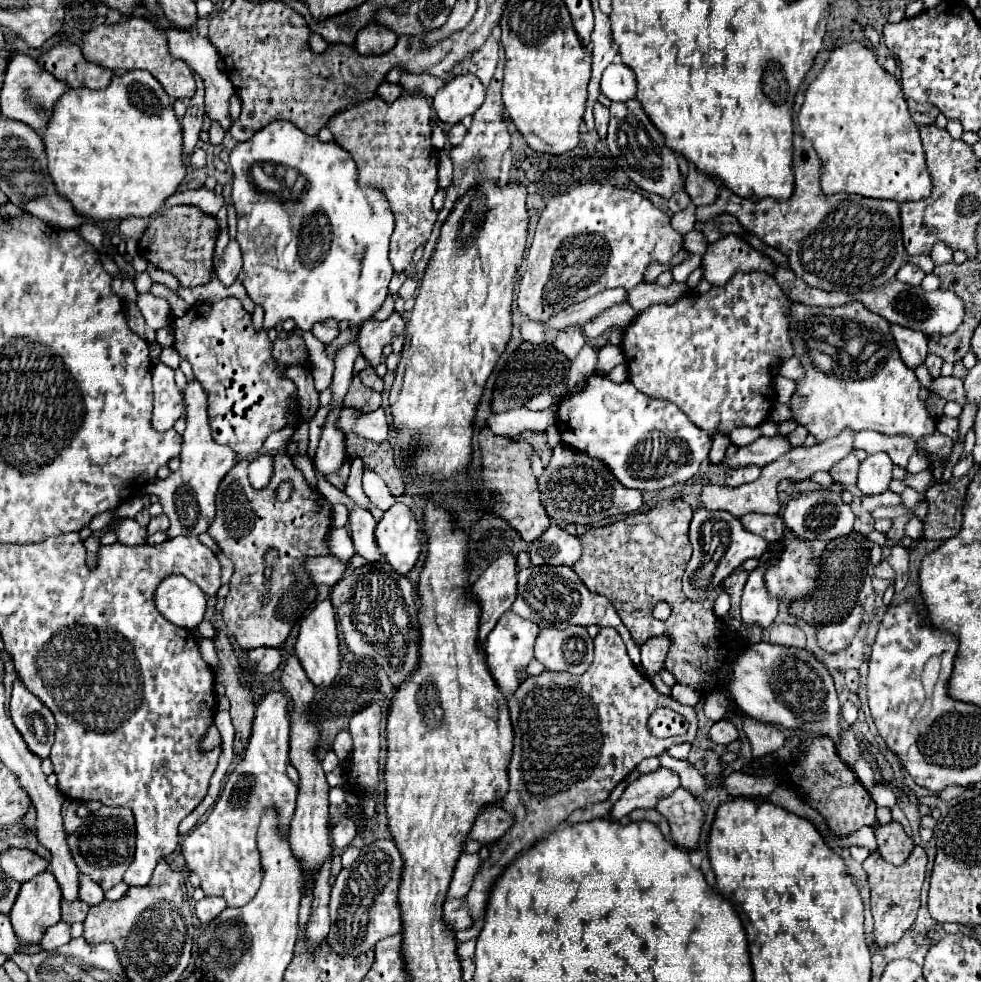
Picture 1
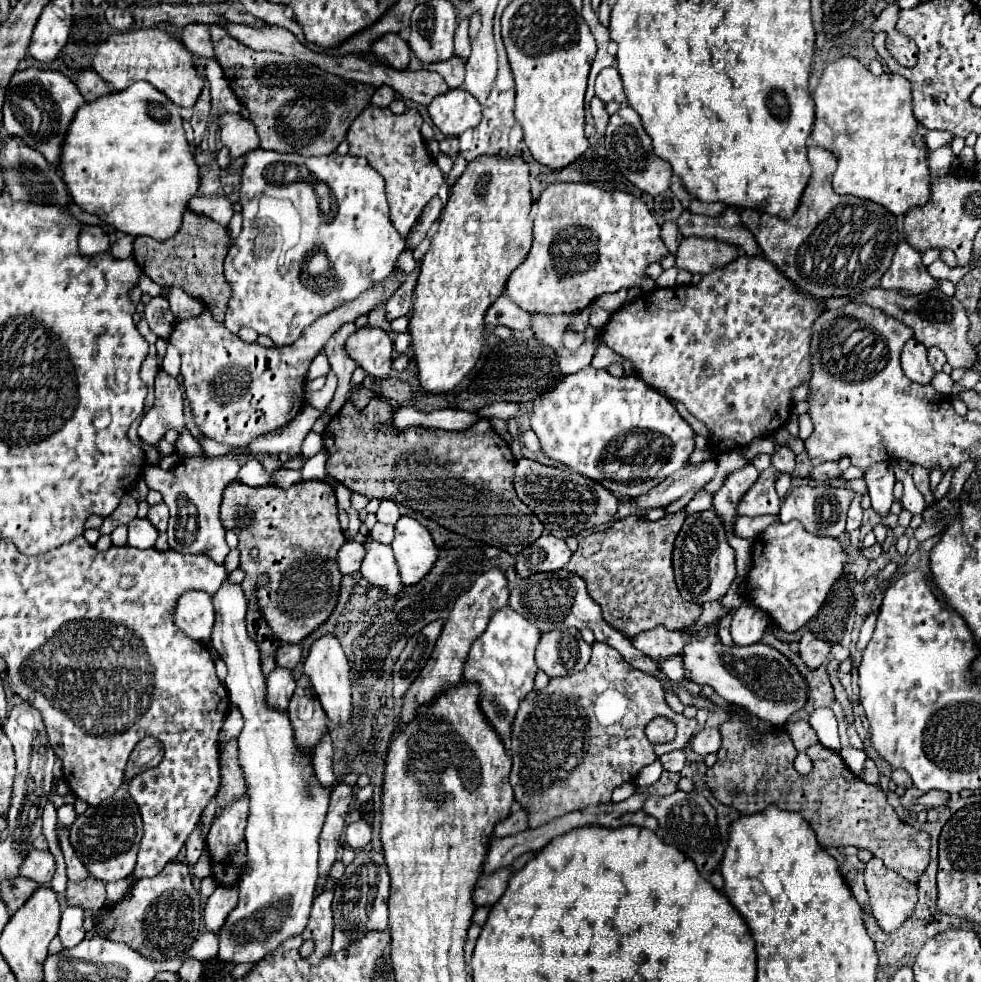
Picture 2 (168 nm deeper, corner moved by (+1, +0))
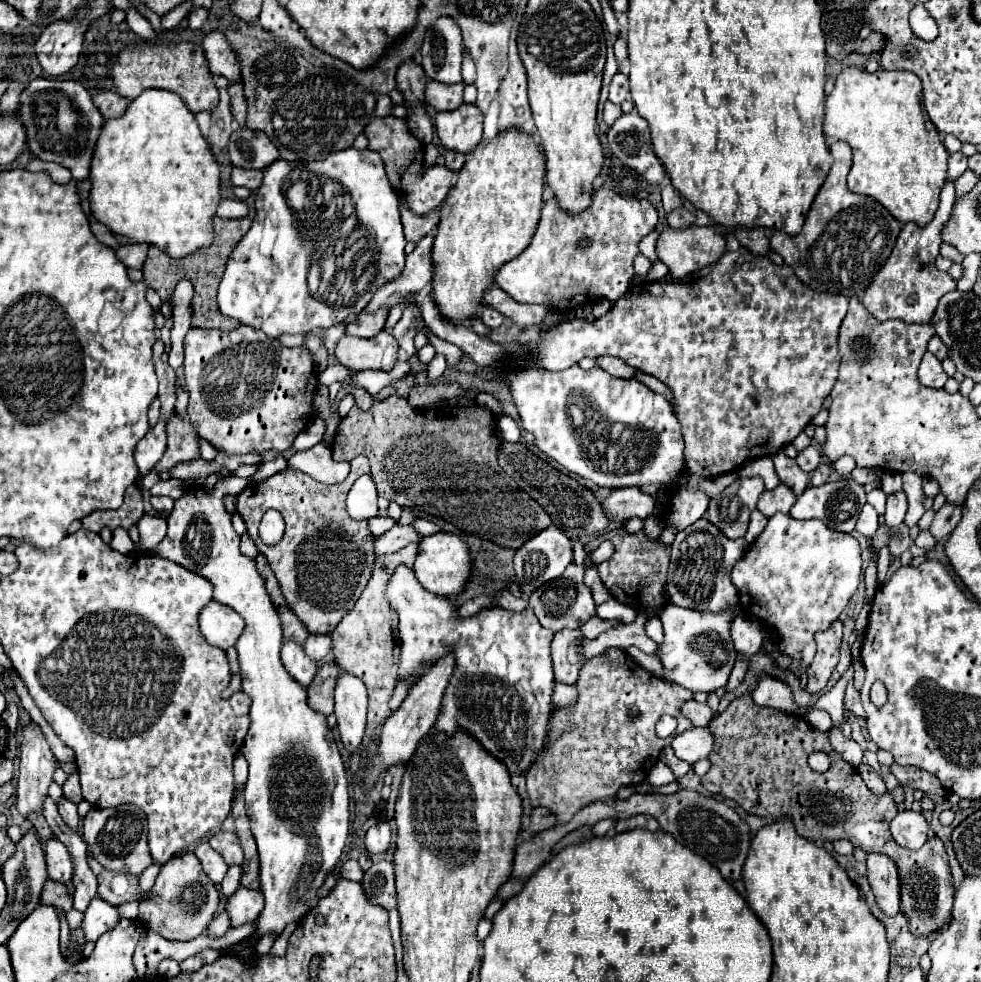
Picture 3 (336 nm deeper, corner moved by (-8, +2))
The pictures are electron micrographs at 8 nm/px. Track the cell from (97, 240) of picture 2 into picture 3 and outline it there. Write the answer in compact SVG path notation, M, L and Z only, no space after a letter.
M132 243L132 245L122 245L116 255L124 261L126 267L130 269L142 269L144 259L148 253L148 245L140 245L140 243Z

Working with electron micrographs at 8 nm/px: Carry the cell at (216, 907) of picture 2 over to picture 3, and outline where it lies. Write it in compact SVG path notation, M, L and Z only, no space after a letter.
M240 887L236 895L232 895L226 903L226 911L232 919L232 927L240 927L244 923L256 921L262 909L264 909L264 895L260 891L252 891L246 887Z

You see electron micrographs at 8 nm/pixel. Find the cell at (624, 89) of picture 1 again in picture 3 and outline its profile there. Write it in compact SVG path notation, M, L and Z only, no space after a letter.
M616 73L612 83L610 83L610 101L616 105L622 105L628 99L630 91L628 91L628 77L624 73Z

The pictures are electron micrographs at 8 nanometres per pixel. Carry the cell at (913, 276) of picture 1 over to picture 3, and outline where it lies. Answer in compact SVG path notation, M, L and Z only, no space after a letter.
M946 183L940 193L940 207L934 219L926 227L918 227L916 223L906 223L896 239L892 255L876 273L864 297L860 299L862 305L872 313L876 319L900 319L904 323L930 323L932 313L942 295L956 289L956 281L950 279L948 273L940 273L934 265L938 257L938 249L942 243L942 229L952 215L954 205L954 183Z

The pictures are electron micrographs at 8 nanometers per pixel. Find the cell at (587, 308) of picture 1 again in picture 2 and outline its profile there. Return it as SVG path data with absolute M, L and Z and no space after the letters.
M501 295L491 305L491 309L487 311L487 317L485 317L487 325L491 325L491 327L507 325L507 327L517 329L517 331L531 329L531 319L533 319L533 313L519 309L507 295Z

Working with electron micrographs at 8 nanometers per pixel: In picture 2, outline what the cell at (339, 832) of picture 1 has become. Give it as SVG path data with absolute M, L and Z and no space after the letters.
M355 821L355 823L347 825L347 829L345 829L345 843L351 849L365 847L369 841L371 841L371 827L365 821Z

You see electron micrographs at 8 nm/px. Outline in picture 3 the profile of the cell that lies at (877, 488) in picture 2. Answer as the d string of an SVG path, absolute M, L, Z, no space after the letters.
M904 493L890 495L888 497L888 503L886 503L886 513L884 513L886 525L892 527L892 529L896 529L904 521L906 509L908 509L908 501L906 501L906 495Z

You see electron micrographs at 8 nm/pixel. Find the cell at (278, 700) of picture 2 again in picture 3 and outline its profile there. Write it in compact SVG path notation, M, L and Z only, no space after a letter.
M294 641L282 643L282 663L290 671L290 675L304 687L312 683L318 673L318 663L304 653L304 647Z

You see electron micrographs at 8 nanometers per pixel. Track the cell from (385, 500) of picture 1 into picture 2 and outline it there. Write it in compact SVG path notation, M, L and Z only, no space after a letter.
M381 499L379 503L379 511L377 511L377 519L381 523L389 523L389 525L395 525L395 521L401 517L399 513L399 507L393 499Z

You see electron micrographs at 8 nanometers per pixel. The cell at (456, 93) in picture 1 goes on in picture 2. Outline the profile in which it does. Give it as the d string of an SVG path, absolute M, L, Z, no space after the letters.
M449 89L431 101L429 115L441 133L453 137L481 121L481 105L469 91Z

